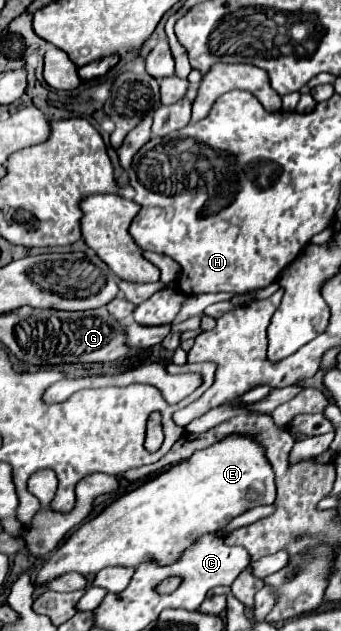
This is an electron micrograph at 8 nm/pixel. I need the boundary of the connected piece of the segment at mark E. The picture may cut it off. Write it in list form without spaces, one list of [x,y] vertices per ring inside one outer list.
[[[231,436],[225,438],[205,450],[195,452],[189,460],[171,466],[161,472],[153,480],[145,482],[137,490],[121,496],[111,506],[107,506],[99,516],[87,520],[79,530],[75,530],[59,550],[53,550],[45,566],[39,570],[35,586],[45,586],[47,582],[69,574],[79,572],[83,576],[95,576],[99,570],[107,566],[129,566],[137,568],[141,562],[157,560],[161,564],[175,562],[181,556],[181,550],[191,546],[197,538],[209,532],[219,532],[225,524],[229,524],[235,516],[261,506],[271,504],[275,500],[275,474],[271,464],[265,458],[265,452],[257,442],[247,436]]]

